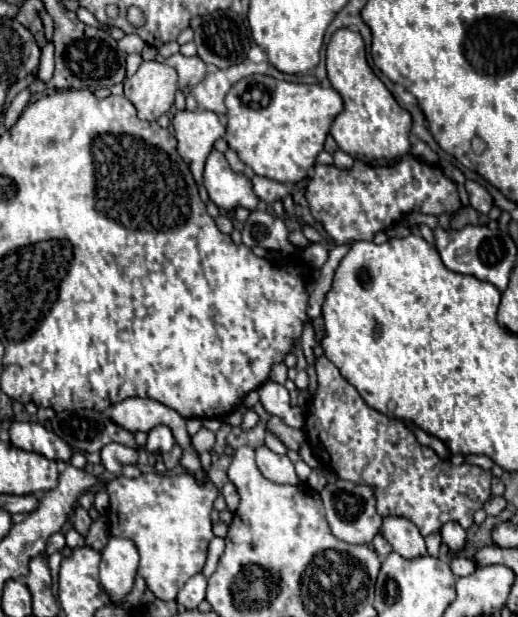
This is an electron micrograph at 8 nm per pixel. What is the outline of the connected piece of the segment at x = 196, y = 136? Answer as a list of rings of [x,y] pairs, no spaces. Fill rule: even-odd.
[[[178,111],[172,119],[178,139],[178,155],[190,167],[200,197],[208,203],[208,193],[202,185],[202,171],[208,153],[214,147],[214,141],[224,135],[224,127],[218,121],[218,115],[212,111]]]

